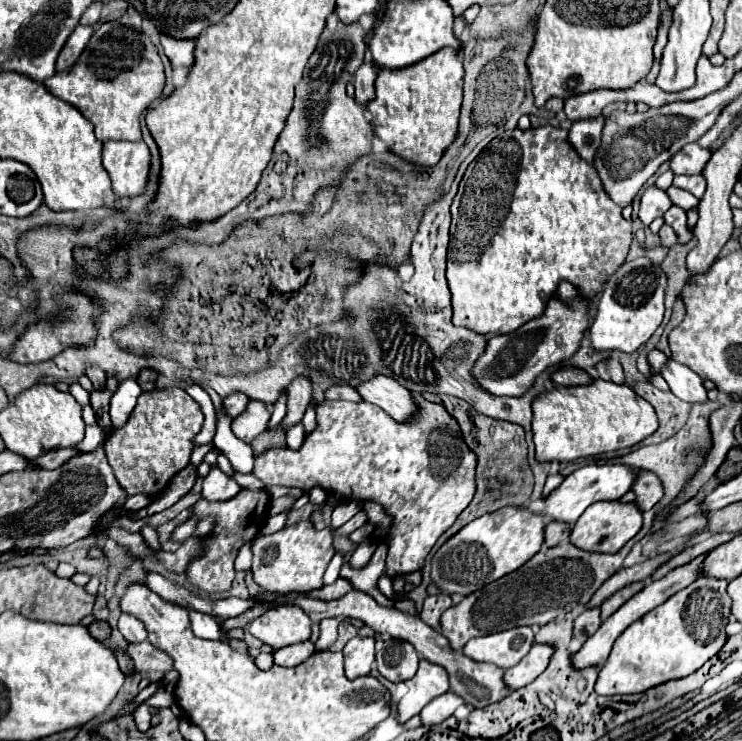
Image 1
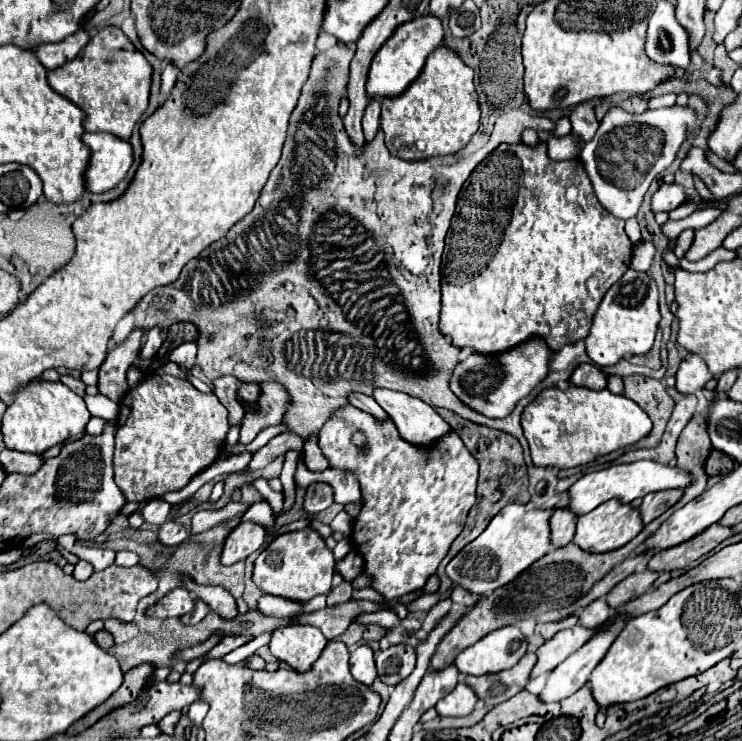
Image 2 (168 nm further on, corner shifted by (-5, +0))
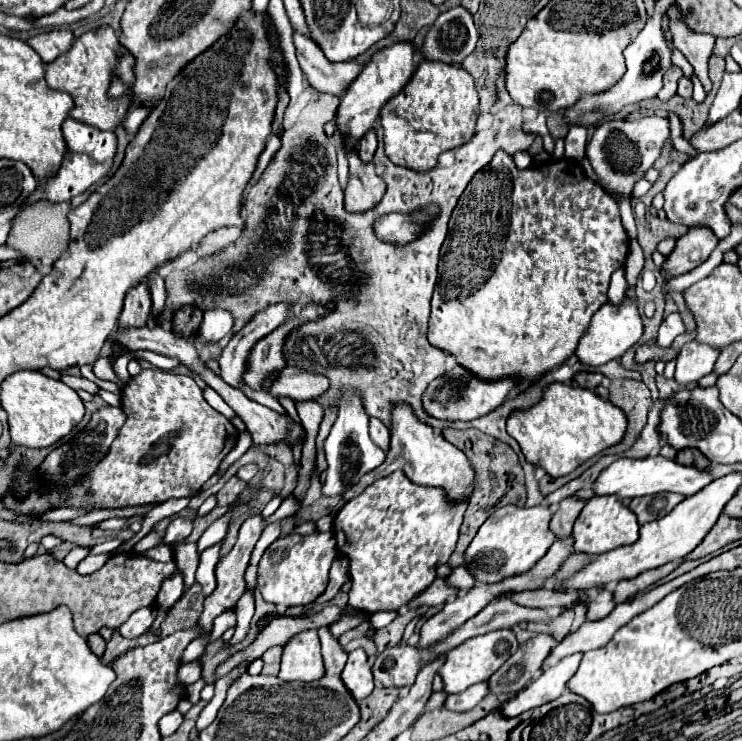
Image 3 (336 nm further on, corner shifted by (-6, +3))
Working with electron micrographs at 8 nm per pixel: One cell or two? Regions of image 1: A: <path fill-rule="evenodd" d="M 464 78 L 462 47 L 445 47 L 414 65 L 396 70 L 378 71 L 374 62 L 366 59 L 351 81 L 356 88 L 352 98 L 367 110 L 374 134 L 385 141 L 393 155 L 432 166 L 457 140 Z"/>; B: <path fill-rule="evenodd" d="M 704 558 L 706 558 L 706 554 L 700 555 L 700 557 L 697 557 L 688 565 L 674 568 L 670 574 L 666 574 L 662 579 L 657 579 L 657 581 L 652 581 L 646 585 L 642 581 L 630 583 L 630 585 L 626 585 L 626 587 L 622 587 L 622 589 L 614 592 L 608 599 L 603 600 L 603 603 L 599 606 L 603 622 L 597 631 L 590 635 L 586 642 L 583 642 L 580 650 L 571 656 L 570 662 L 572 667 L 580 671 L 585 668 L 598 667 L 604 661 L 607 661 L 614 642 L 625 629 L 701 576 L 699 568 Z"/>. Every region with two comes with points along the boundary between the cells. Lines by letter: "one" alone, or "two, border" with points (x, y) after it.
A: two, border (378, 71), (374, 81), (374, 98), (366, 108)
B: two, border (645, 586), (624, 602), (603, 620)

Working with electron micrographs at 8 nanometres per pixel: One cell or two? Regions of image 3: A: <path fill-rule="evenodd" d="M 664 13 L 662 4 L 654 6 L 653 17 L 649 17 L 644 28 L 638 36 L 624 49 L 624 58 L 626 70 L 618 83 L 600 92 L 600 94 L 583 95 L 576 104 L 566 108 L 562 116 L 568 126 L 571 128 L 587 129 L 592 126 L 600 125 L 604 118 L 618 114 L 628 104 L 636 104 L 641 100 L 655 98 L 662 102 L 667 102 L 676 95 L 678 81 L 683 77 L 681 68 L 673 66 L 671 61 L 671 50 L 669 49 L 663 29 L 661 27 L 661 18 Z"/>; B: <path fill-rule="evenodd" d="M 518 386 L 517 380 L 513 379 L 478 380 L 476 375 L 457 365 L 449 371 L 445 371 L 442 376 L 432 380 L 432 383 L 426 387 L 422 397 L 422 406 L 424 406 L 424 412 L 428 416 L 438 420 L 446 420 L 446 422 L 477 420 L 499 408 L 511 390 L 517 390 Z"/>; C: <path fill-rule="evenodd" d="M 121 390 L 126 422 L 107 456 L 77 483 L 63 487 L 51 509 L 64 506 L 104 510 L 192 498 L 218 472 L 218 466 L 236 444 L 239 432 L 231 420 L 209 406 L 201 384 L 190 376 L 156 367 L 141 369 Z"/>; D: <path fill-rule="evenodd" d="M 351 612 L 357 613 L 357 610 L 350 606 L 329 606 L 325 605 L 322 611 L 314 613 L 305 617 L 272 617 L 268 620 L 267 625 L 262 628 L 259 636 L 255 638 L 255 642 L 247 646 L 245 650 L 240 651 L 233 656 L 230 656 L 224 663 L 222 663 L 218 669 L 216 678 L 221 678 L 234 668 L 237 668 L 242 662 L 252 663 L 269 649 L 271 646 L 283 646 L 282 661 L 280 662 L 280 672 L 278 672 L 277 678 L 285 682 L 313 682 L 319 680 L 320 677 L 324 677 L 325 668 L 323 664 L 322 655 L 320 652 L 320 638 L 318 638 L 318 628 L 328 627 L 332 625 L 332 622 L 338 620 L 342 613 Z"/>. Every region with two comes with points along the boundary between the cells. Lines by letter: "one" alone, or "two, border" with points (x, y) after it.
A: two, border (671, 66), (666, 69), (662, 76), (662, 87), (657, 95)
B: one
C: one
D: two, border (316, 631), (313, 628), (303, 629), (294, 635), (284, 646)

